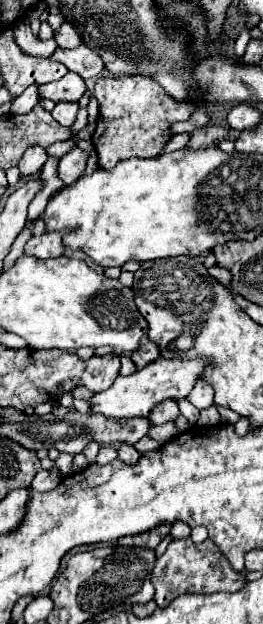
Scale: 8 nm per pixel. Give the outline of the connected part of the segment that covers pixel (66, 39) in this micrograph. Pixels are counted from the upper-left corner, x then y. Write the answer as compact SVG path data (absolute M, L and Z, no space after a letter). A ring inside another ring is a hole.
M70 22L62 24L58 30L54 30L54 40L58 42L60 48L76 48L82 44L82 38L76 34Z

